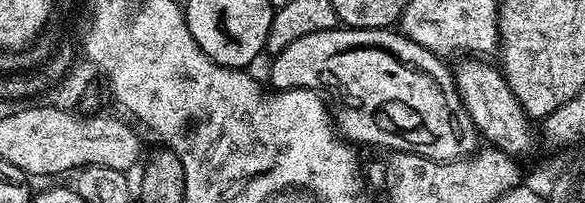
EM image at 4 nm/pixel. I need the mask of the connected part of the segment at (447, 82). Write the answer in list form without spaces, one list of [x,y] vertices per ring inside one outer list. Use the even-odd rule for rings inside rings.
[[[334,28],[323,32],[311,32],[311,36],[303,36],[299,40],[294,40],[283,48],[283,52],[272,55],[269,66],[269,82],[274,91],[278,90],[316,90],[320,91],[327,99],[331,107],[331,117],[339,131],[342,139],[350,143],[358,144],[362,142],[365,146],[386,146],[386,151],[396,152],[402,150],[408,154],[418,154],[424,158],[430,158],[436,162],[455,162],[459,158],[464,158],[476,151],[479,146],[479,135],[473,126],[471,116],[463,104],[463,100],[457,91],[457,79],[452,69],[448,70],[444,66],[442,59],[438,55],[432,54],[427,48],[415,44],[410,38],[393,28],[383,30],[350,30],[348,28]]]

